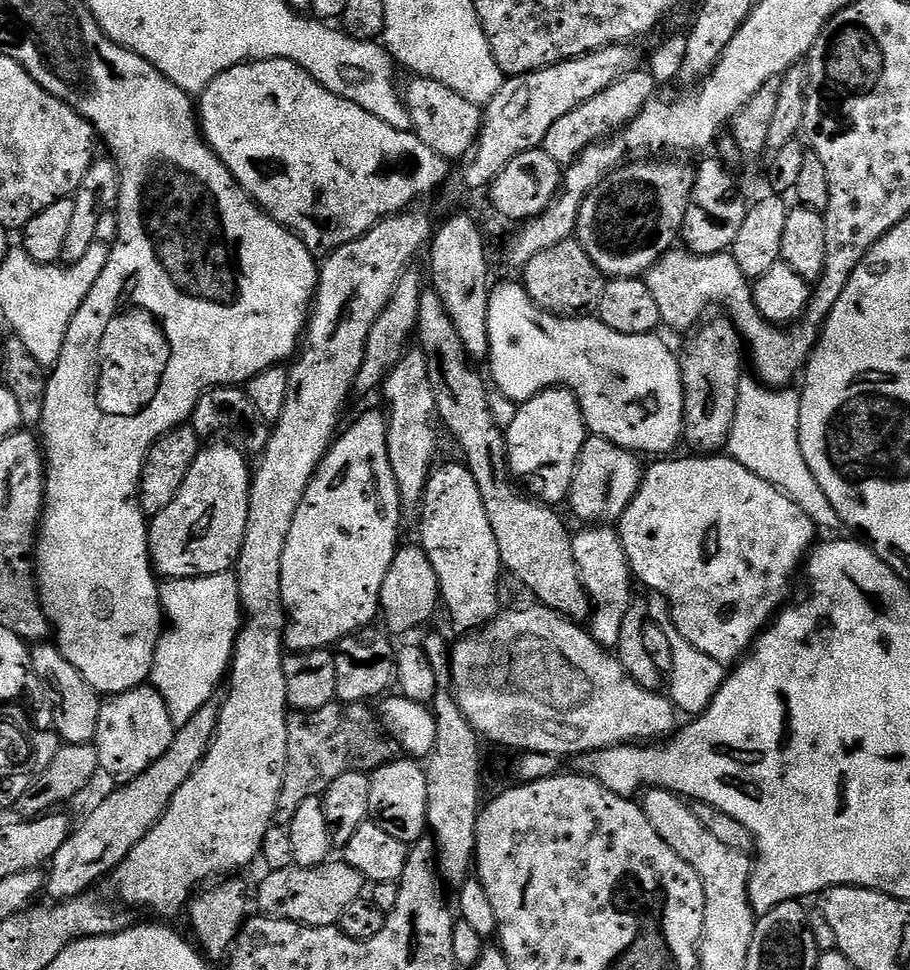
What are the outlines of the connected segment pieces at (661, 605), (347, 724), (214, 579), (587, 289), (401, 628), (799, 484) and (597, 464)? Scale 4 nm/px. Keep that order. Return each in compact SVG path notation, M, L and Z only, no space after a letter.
M649 591L647 595L649 621L660 627L662 634L666 634L666 639L670 641L670 647L674 650L674 666L666 676L667 695L683 715L685 712L688 718L695 718L711 706L712 699L715 698L718 690L724 684L725 665L714 662L714 658L702 654L702 650L690 646L690 642L686 642L686 638L682 638L682 634L678 634L678 626L674 626L672 621L672 607L668 605L662 594Z
M333 702L313 712L293 711L288 717L288 768L284 771L284 788L276 803L275 823L287 826L298 806L306 798L323 797L326 790L342 774L369 774L388 763L394 756L394 745L388 739L377 713L367 703Z
M232 572L185 580L169 580L161 587L160 603L164 609L166 627L154 654L150 684L160 691L166 702L166 710L170 710L170 718L179 726L190 722L190 718L194 718L198 710L213 703L212 695L215 694L216 687L219 684L221 687L225 683L226 673L232 662L232 652L236 649L236 637L240 635L242 627L240 591Z
M575 238L563 240L558 246L550 246L550 250L534 254L534 258L523 265L522 272L522 283L528 297L545 312L574 316L591 313L600 307L606 277L602 270L598 270L598 266L594 266L594 262L590 262L590 254L582 250L579 240Z
M419 546L397 548L394 562L390 562L390 570L386 570L386 582L382 582L380 616L383 627L393 637L399 638L407 632L414 631L415 628L422 627L441 604L438 574L434 574L434 566L430 562L428 553Z
M755 378L740 381L738 410L734 414L734 426L730 430L727 455L733 456L746 470L754 470L758 478L766 478L778 490L782 490L816 523L817 529L824 528L828 534L841 531L842 525L830 498L818 486L806 458L802 458L800 445L800 397L792 390L767 388Z
M589 435L576 463L574 482L568 491L567 507L572 507L573 514L578 519L585 520L583 523L588 526L608 526L619 521L644 480L646 468L643 463L640 465L640 460L637 453L619 448L601 436Z

